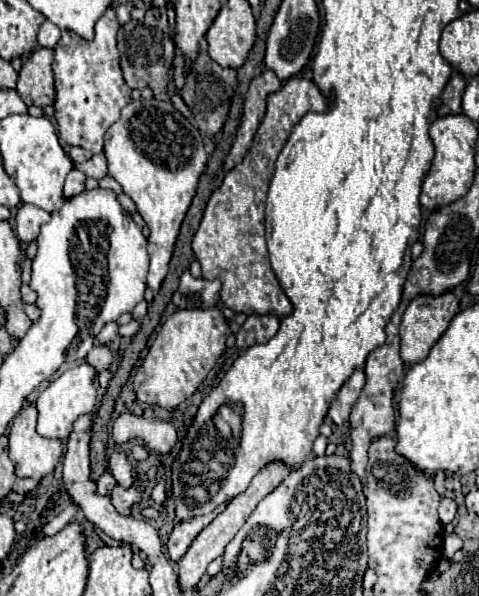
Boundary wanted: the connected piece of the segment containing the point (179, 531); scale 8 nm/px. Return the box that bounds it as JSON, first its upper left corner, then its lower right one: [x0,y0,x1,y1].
[168,501,228,561]

